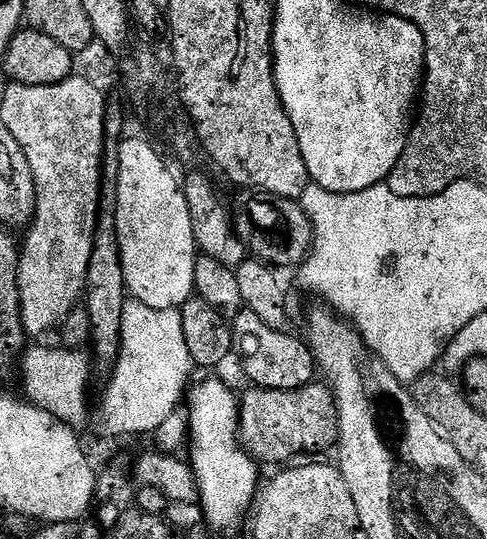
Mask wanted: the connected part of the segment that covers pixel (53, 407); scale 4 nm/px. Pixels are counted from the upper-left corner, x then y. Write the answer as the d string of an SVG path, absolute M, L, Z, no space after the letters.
M62 347L55 349L31 349L28 348L21 358L21 369L23 365L23 389L26 400L39 409L49 411L59 421L72 427L80 427L87 421L87 384L93 378L93 365L88 354L83 351L68 351Z

